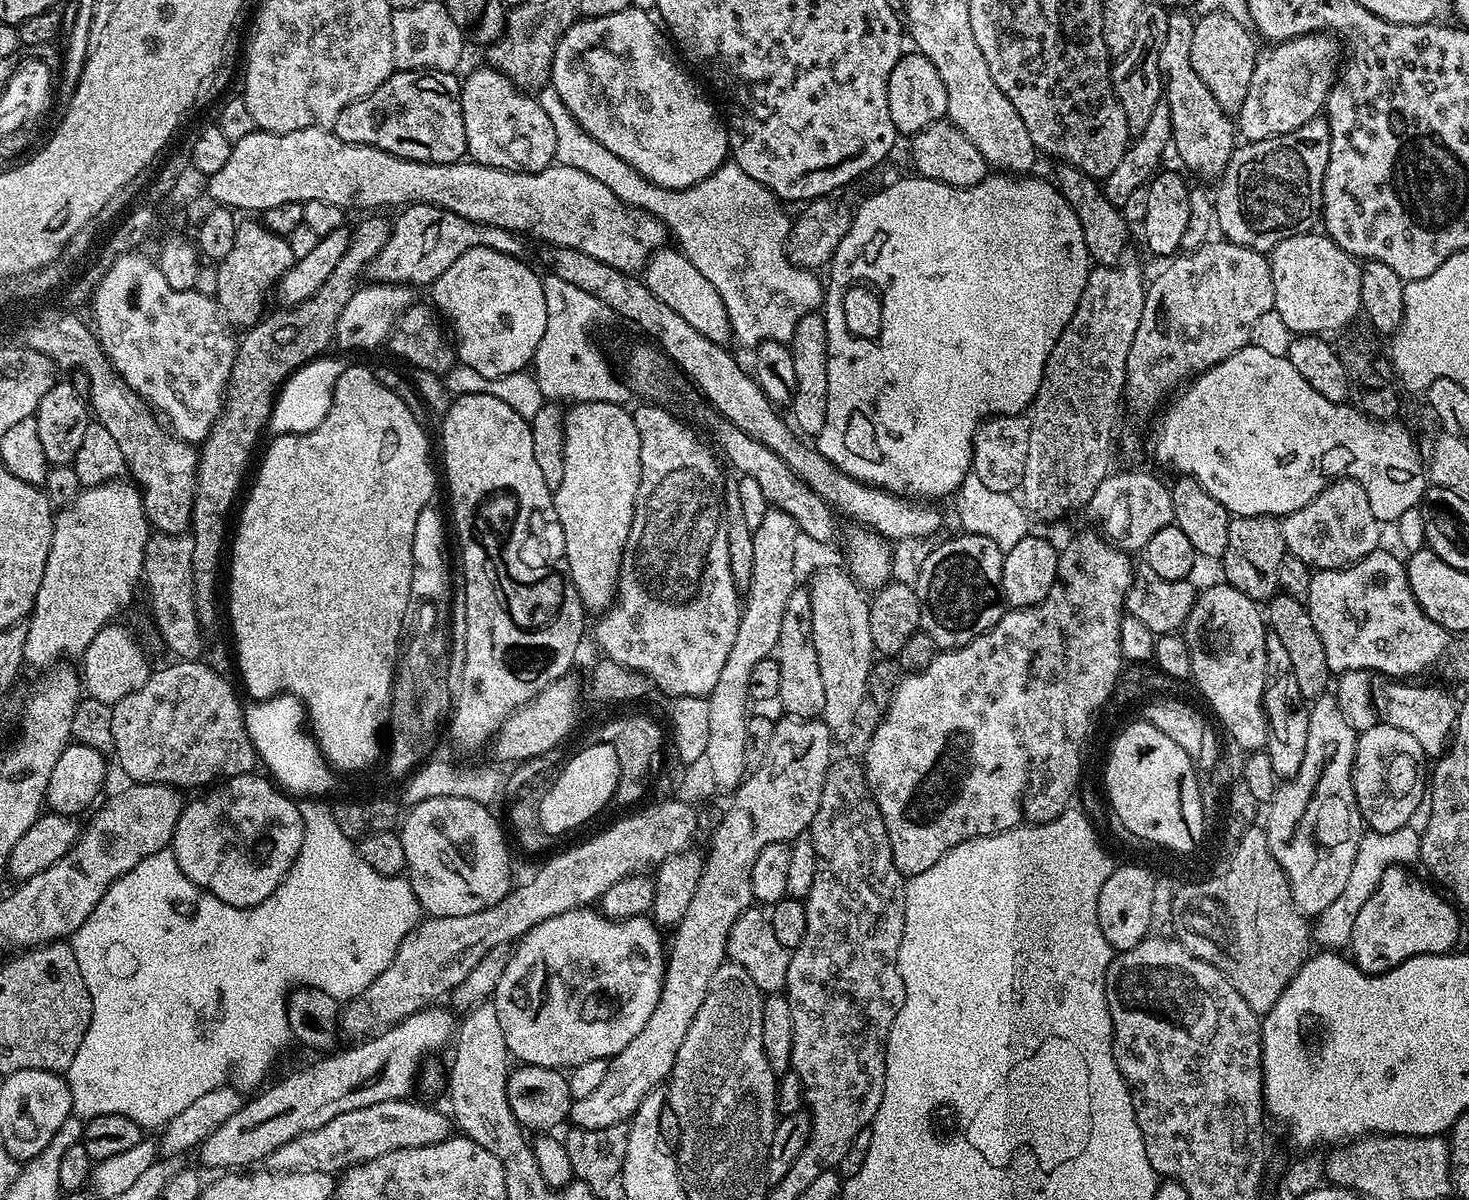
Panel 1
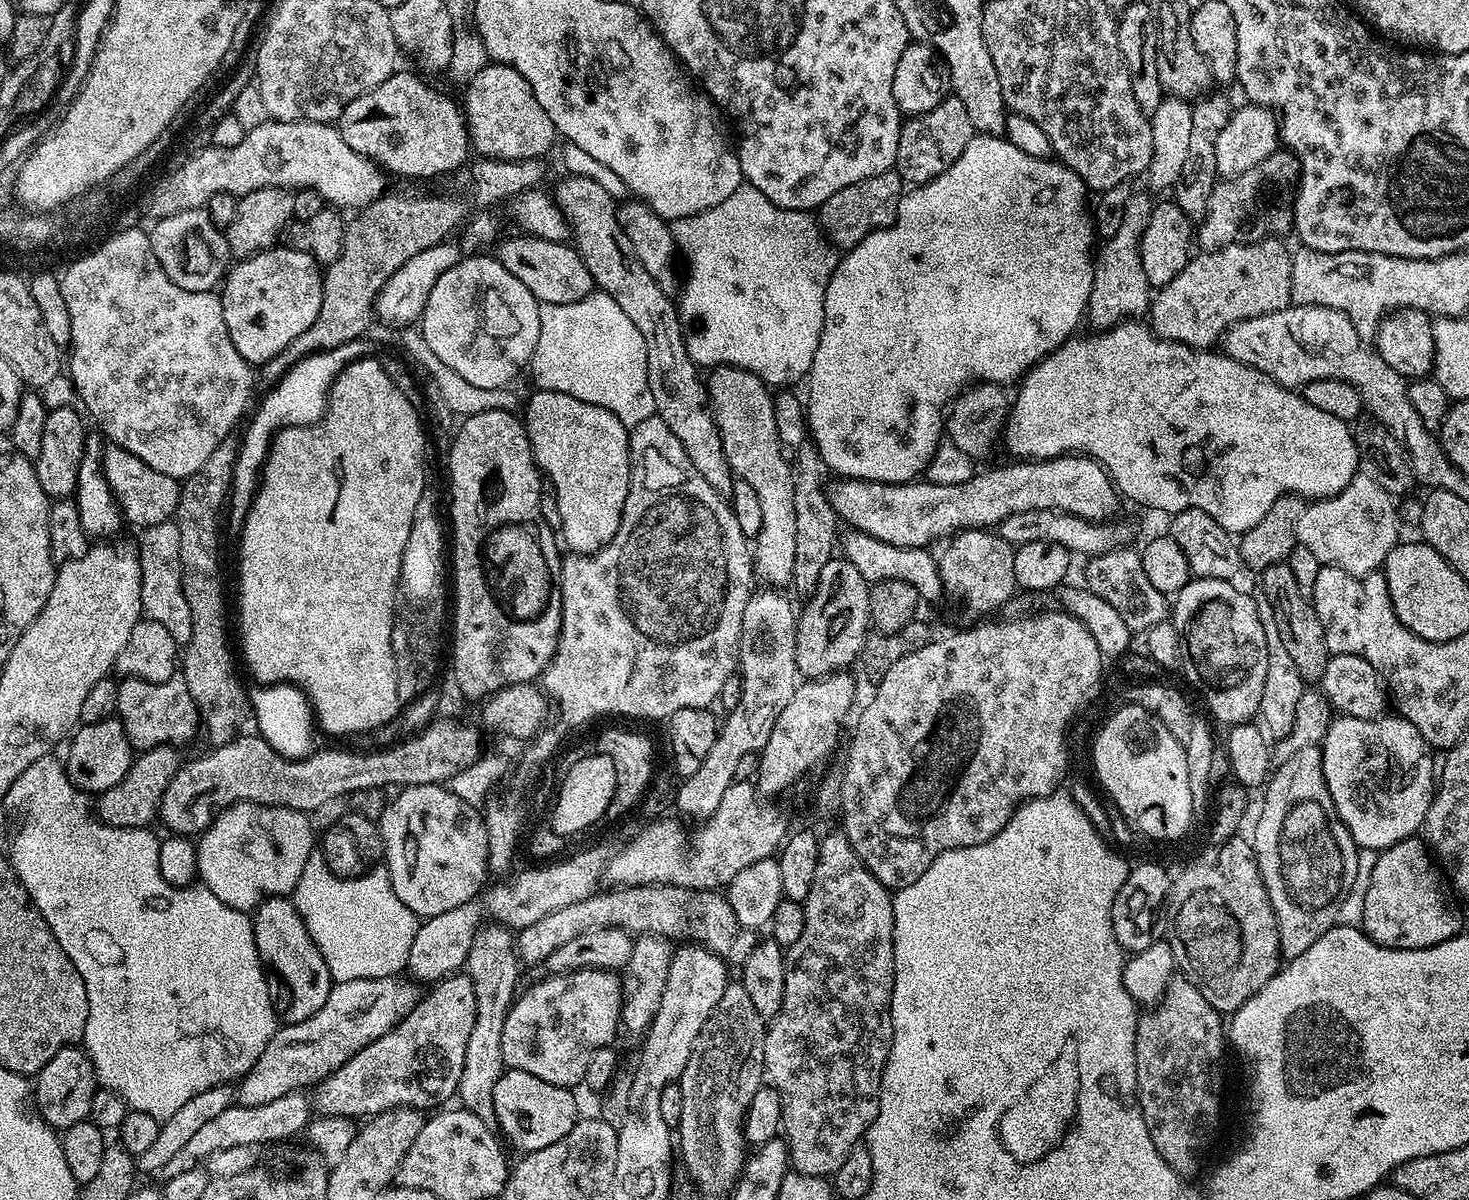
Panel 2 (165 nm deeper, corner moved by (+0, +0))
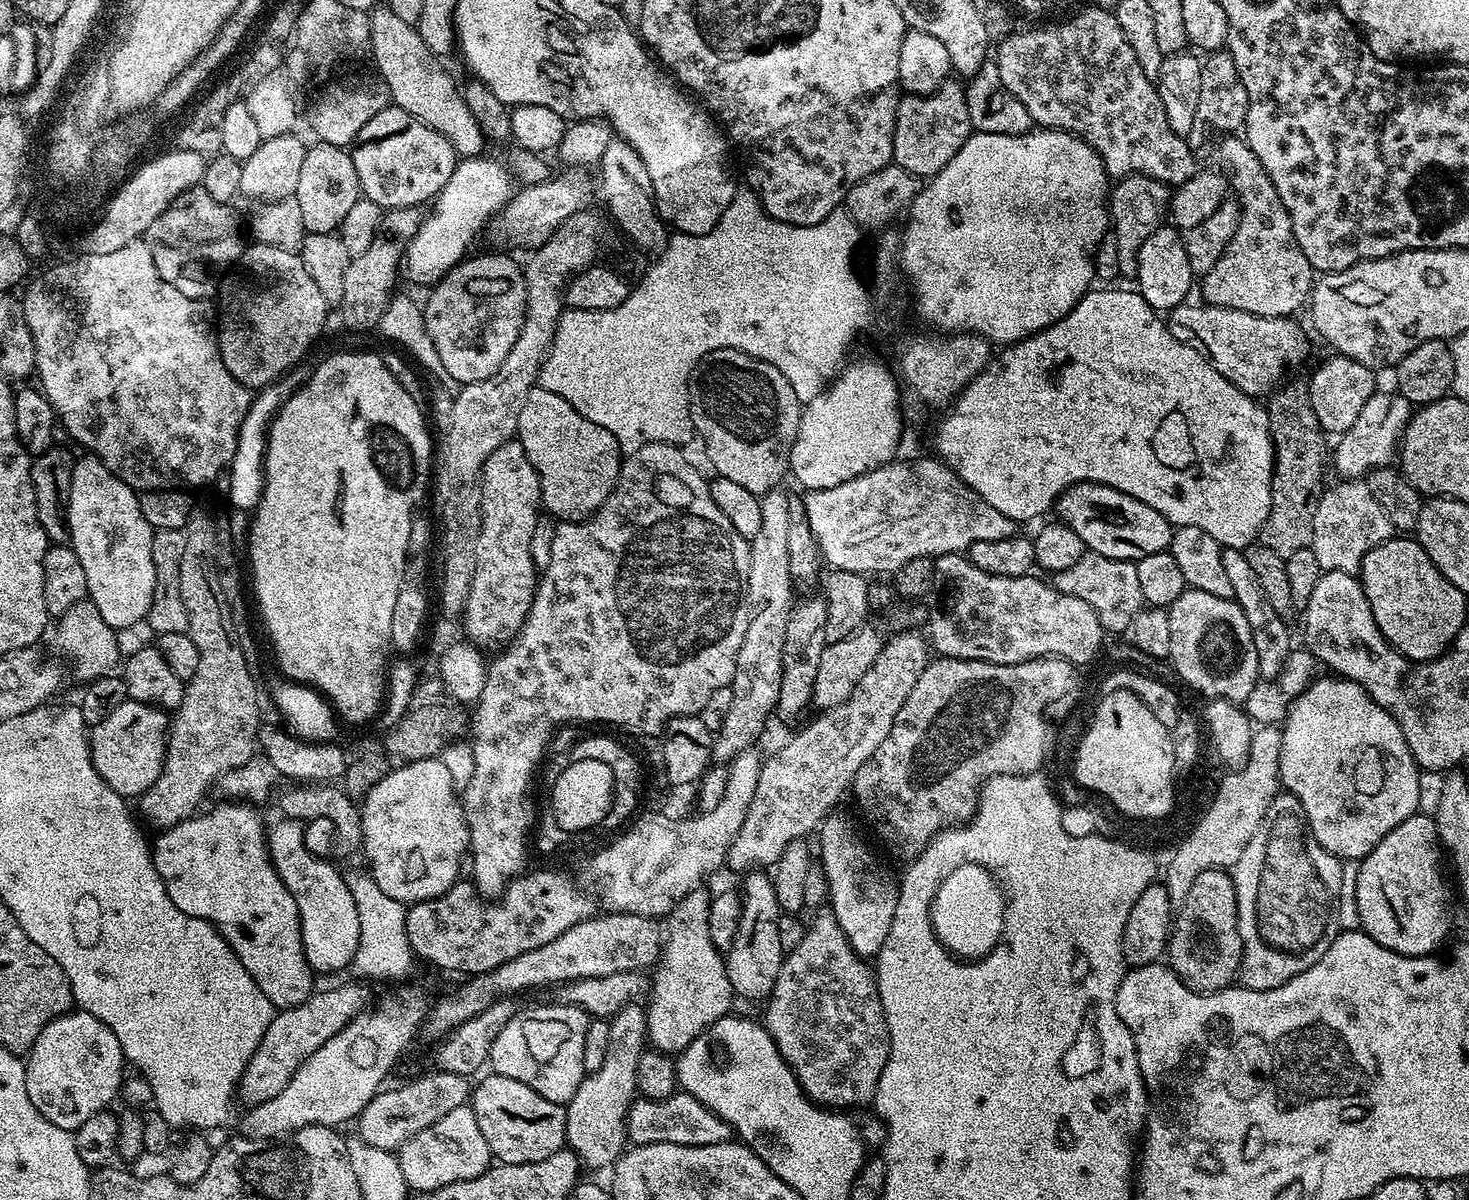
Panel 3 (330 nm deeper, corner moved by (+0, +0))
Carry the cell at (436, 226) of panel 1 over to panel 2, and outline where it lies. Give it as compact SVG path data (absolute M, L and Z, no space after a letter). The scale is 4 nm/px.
M519 234L510 240L501 239L495 245L494 255L500 264L522 282L541 304L569 304L586 298L596 288L584 259L571 243L559 240L543 240L537 236Z

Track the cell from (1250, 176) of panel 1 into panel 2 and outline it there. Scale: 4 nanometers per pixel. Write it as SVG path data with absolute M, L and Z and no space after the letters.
M1288 150L1274 151L1265 160L1258 162L1258 166L1250 166L1250 170L1242 174L1221 179L1213 187L1212 196L1208 199L1208 209L1198 228L1198 244L1200 240L1204 252L1217 252L1219 248L1230 248L1234 244L1257 239L1261 235L1260 227L1268 219L1280 220L1280 228L1284 232L1293 231L1292 191L1302 173L1291 155L1296 157Z

